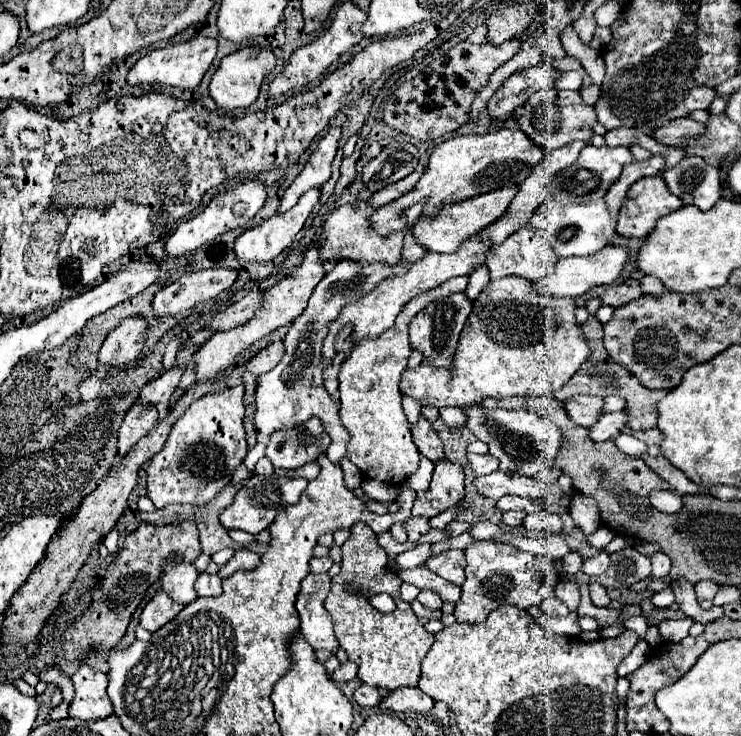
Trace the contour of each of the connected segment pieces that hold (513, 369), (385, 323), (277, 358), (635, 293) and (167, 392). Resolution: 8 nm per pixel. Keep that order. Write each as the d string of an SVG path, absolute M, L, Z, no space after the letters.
M505 276L491 280L489 286L473 302L473 312L463 326L457 352L453 354L451 368L435 368L419 364L417 368L407 368L401 378L401 394L415 398L421 406L473 406L481 404L485 398L503 398L503 396L543 396L555 394L565 386L571 376L589 360L591 350L581 330L581 324L575 320L577 304L573 298L547 298L535 290L535 282L523 280L519 276Z
M471 236L463 246L459 246L459 250L455 254L437 254L437 252L429 252L425 258L421 258L419 262L415 262L411 266L411 270L403 276L391 276L385 278L371 294L365 294L361 300L353 302L351 306L345 306L339 314L339 318L331 324L331 330L323 342L323 358L325 360L333 360L335 358L335 340L339 336L339 332L351 324L351 342L357 344L363 338L379 338L385 330L389 330L395 324L397 314L401 312L401 308L415 298L417 294L439 286L441 282L445 282L447 278L453 276L465 276L469 274L477 264L485 262L485 256L489 252L489 246L483 246L483 242L479 242L479 236Z
M273 342L265 350L261 350L253 360L249 360L245 364L245 370L251 372L251 374L255 374L255 376L261 376L261 374L269 372L271 368L275 368L281 362L283 354L285 354L283 342Z
M631 278L631 280L621 282L621 284L615 286L615 288L605 290L605 294L601 296L601 300L603 300L603 304L609 304L609 306L613 306L613 308L619 308L619 306L625 306L625 304L629 304L629 302L641 298L641 294L643 294L643 290L641 290L639 280Z
M173 368L169 370L167 374L147 382L143 388L141 388L141 394L137 396L135 404L141 404L141 406L169 406L169 398L171 394L175 392L179 380L181 380L181 374L183 374L183 368Z

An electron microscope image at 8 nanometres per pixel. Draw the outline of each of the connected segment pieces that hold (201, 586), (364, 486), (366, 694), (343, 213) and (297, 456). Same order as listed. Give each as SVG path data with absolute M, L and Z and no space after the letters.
M201 572L197 582L195 582L195 588L197 588L197 594L199 596L219 596L223 592L221 588L221 578L217 574L207 574L207 572Z
M363 480L361 482L361 490L365 492L367 498L371 500L379 500L379 502L389 502L389 500L395 500L397 498L397 490L393 484L387 484L387 482L381 482L381 480Z
M361 684L357 690L355 690L355 694L353 694L353 698L355 698L355 702L359 704L359 706L379 706L379 702L383 700L383 692L379 690L379 688L375 688L375 686L371 686L371 684Z
M345 204L339 206L325 222L321 242L319 242L319 254L323 264L327 260L355 260L355 262L397 262L401 258L401 246L403 246L403 236L405 232L391 234L389 238L381 238L375 234L375 230L369 228L369 216L375 212L367 204L361 204L359 208Z
M309 418L307 422L289 428L277 430L269 438L269 460L275 468L301 468L307 462L313 462L331 446L331 436L325 432L325 426L319 418Z

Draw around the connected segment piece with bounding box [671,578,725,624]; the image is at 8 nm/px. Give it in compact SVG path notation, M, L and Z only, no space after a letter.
M677 578L671 582L671 588L675 592L675 602L679 606L681 612L685 612L687 616L691 616L693 620L701 622L701 624L709 624L711 620L719 620L725 616L725 610L719 608L719 606L713 606L709 610L703 610L697 600L695 600L695 592L693 592L693 584L683 580L683 578Z

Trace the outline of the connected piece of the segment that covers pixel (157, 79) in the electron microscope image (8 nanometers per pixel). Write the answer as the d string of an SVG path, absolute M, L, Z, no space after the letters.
M195 36L189 42L177 42L159 50L151 50L129 70L127 84L129 86L151 84L151 86L169 86L177 90L195 90L201 84L203 74L209 70L215 52L217 52L217 42L205 36Z

